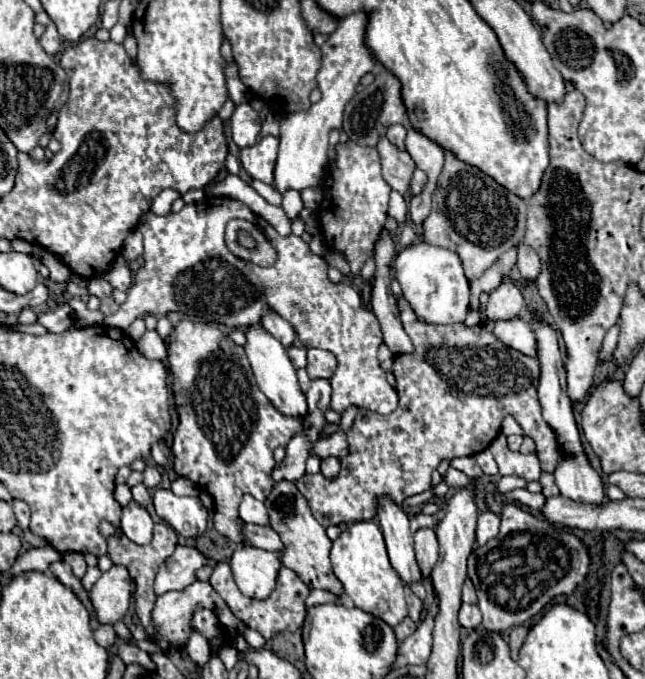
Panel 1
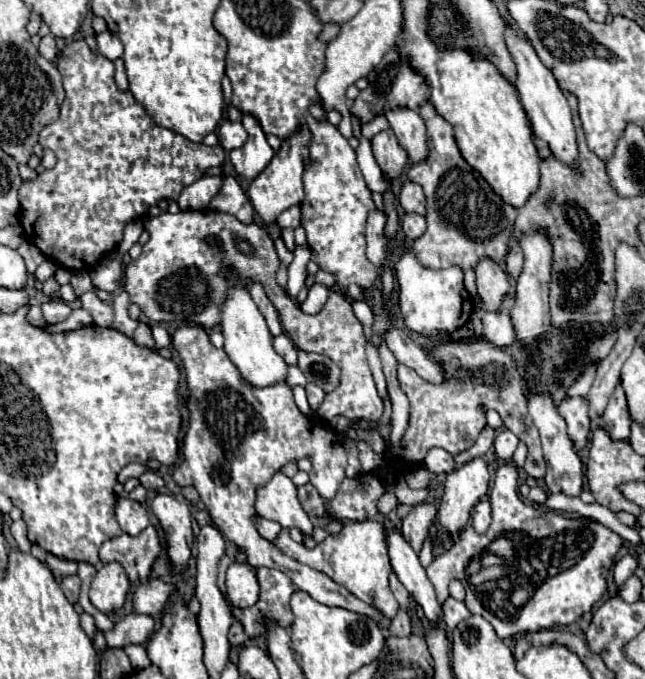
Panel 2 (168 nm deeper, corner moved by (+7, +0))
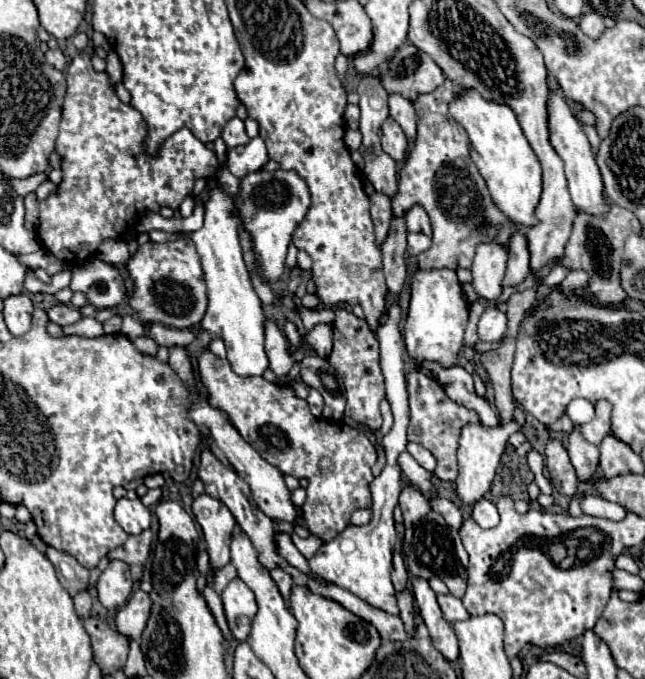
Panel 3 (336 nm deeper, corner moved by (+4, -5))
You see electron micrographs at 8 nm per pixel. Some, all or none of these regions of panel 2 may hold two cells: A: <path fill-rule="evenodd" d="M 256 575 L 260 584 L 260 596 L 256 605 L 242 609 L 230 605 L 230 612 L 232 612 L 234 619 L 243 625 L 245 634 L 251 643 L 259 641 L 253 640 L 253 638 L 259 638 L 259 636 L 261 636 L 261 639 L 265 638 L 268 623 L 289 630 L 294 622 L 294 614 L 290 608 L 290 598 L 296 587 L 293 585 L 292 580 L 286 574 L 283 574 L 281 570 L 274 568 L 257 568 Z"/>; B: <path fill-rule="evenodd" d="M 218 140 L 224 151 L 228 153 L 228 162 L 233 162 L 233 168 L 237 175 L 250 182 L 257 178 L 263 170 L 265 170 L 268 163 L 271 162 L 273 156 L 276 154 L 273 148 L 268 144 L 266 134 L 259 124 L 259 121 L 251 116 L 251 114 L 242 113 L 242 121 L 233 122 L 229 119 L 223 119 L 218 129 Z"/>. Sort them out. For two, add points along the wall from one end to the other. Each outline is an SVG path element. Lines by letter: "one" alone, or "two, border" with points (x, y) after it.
A: one
B: two, border (242, 121), (247, 139), (239, 147), (227, 152)

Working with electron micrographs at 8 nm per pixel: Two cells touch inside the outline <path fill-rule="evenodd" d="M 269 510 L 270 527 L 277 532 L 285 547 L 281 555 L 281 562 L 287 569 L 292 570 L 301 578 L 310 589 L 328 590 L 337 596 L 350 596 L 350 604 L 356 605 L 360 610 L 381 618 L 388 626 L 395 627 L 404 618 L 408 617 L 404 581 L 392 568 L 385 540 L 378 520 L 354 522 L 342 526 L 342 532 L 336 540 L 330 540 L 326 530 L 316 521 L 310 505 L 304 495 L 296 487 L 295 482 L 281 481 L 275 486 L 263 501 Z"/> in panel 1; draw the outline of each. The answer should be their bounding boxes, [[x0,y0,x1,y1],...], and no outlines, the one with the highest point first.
[[263,482,344,596],[330,520,408,627]]

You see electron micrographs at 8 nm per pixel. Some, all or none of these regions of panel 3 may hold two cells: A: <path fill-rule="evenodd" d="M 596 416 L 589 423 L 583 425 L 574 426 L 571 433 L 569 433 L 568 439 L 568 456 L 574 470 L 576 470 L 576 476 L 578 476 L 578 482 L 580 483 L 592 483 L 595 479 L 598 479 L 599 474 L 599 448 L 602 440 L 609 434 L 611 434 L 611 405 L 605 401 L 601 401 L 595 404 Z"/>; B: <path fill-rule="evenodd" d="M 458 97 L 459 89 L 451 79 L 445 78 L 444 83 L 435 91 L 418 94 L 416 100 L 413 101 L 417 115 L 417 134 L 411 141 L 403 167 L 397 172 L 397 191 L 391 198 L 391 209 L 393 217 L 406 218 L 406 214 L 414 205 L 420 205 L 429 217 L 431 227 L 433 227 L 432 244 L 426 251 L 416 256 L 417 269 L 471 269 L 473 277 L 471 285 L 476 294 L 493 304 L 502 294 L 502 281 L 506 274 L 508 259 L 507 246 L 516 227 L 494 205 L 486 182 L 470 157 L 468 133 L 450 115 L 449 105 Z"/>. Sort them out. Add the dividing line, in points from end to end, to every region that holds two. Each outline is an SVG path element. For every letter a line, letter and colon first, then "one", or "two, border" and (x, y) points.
A: two, border (579, 426), (578, 430), (581, 435), (598, 448)
B: two, border (506, 246), (494, 241), (481, 242), (474, 250), (471, 268)

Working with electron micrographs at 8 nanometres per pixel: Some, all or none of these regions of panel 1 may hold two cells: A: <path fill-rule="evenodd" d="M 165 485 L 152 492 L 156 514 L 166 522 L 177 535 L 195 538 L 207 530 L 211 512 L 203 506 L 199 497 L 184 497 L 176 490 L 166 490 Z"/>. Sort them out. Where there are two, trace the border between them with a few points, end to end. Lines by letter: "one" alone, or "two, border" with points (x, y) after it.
A: one

